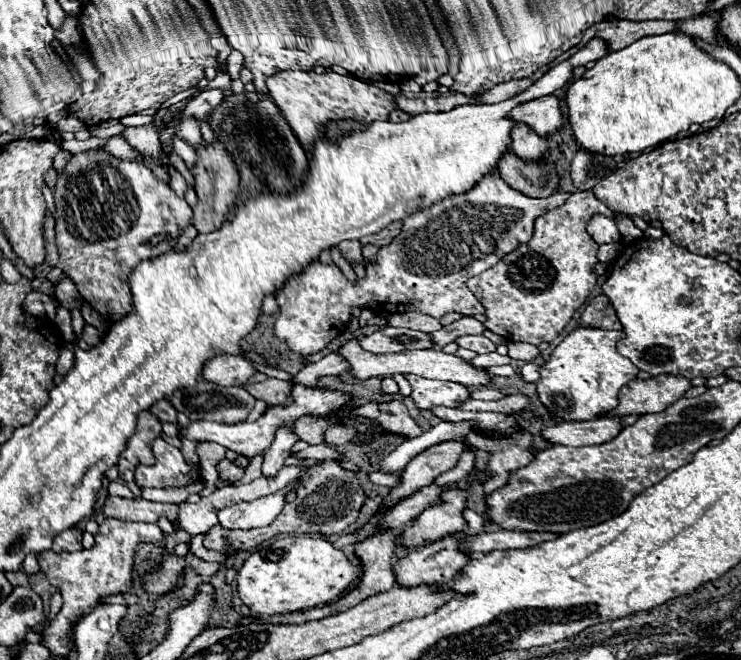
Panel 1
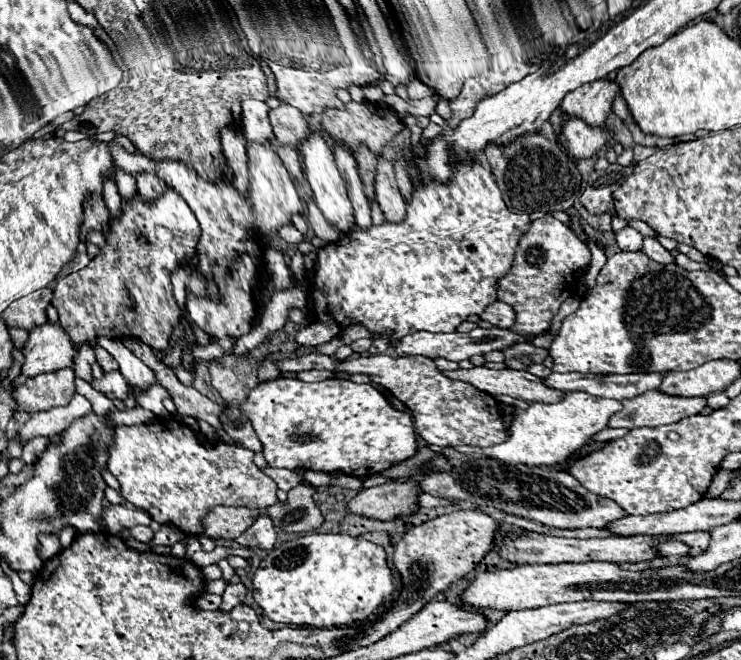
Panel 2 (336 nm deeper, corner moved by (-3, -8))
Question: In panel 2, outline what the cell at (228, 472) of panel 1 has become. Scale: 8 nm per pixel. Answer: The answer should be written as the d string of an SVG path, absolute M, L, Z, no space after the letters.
M166 418L152 420L150 424L138 426L118 426L114 430L114 444L108 448L108 470L120 482L120 494L132 502L136 508L148 512L152 520L160 524L172 524L184 534L202 534L202 520L214 506L246 506L246 508L268 508L278 502L276 482L266 476L254 464L254 452L220 440L208 442L202 432L190 426Z

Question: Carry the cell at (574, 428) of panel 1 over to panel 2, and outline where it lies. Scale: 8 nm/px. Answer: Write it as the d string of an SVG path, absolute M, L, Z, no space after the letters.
M660 390L640 394L640 398L622 400L624 410L616 412L608 426L610 428L640 428L640 426L662 426L676 424L682 418L700 414L706 406L704 396L670 396Z

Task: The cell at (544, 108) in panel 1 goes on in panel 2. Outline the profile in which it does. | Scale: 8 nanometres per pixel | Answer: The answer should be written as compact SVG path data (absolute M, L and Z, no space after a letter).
M594 80L588 84L582 84L574 92L566 94L562 100L562 110L568 110L568 114L576 118L584 118L588 124L598 126L604 124L608 114L612 112L612 100L620 92L620 86L614 80Z

